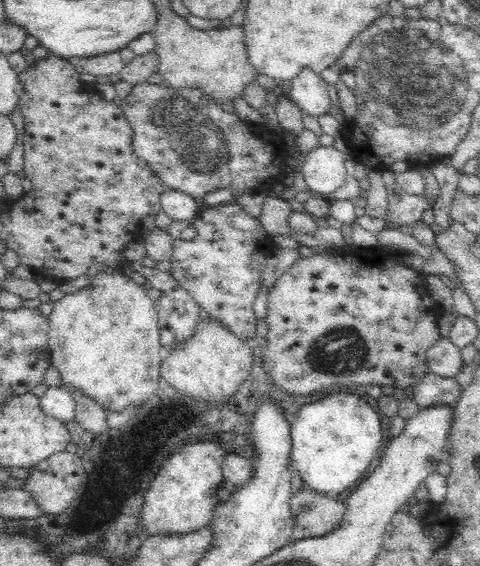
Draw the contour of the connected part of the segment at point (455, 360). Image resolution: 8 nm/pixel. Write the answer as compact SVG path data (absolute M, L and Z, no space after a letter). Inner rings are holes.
M441 337L426 353L427 366L430 373L442 378L455 377L463 366L460 349L453 344L449 337Z

